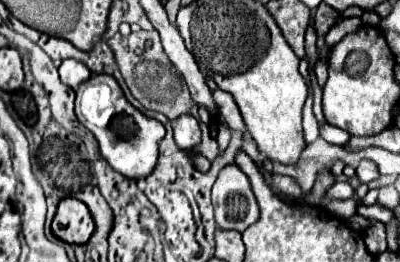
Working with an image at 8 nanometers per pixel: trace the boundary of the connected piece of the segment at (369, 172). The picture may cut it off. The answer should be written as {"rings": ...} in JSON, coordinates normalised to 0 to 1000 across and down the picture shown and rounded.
{"rings":[[[910,603],[910,611],[900,618],[900,634],[890,641],[890,664],[895,664],[900,695],[910,695],[910,702],[920,702],[925,687],[935,687],[935,679],[945,679],[945,672],[950,672],[940,618],[930,618],[930,611],[915,611],[915,603]]]}

